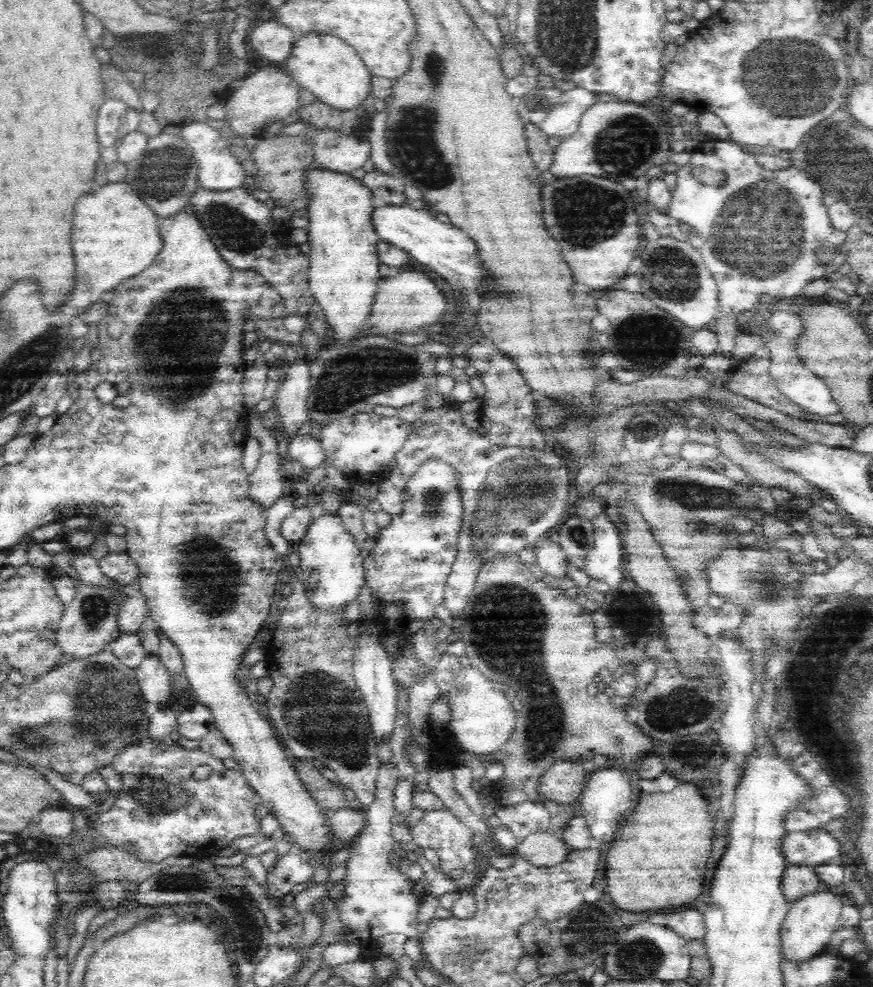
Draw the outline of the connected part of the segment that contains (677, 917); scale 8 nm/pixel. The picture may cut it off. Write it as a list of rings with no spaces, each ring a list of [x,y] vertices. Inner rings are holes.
[[[698,909],[682,910],[672,914],[650,914],[648,920],[667,926],[687,941],[702,939],[705,935],[703,912]]]

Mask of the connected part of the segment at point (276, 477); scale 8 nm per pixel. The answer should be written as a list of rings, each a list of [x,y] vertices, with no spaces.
[[[264,444],[264,450],[258,459],[256,468],[248,476],[250,499],[268,508],[276,502],[287,488],[285,477],[280,475],[281,458],[276,444]]]

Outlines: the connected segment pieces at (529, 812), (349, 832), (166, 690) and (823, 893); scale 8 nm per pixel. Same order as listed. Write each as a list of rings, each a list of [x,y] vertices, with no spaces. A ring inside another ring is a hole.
[[[529,801],[515,806],[498,804],[495,812],[501,825],[512,831],[517,844],[522,844],[524,839],[533,832],[548,833],[548,828],[550,828],[548,812],[542,804],[534,804],[534,802]]]
[[[349,806],[328,813],[327,817],[331,838],[342,840],[346,844],[353,841],[364,830],[367,823],[366,811],[352,809]]]
[[[150,653],[136,669],[136,678],[147,707],[164,706],[170,696],[171,676],[162,664],[158,653]]]
[[[821,888],[819,891],[798,897],[791,902],[780,930],[781,949],[784,961],[803,963],[825,950],[832,932],[839,929],[839,914],[842,910],[842,890]]]

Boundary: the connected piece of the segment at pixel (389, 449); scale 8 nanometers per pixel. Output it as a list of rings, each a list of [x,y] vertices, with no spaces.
[[[374,412],[337,418],[322,427],[320,440],[327,458],[340,472],[350,476],[358,474],[358,478],[368,478],[382,471],[404,446],[408,436],[412,436],[412,423],[404,422],[398,415],[381,417]]]

